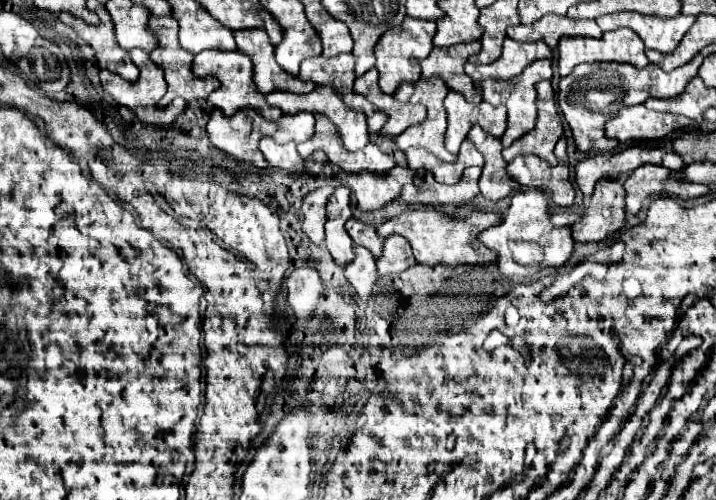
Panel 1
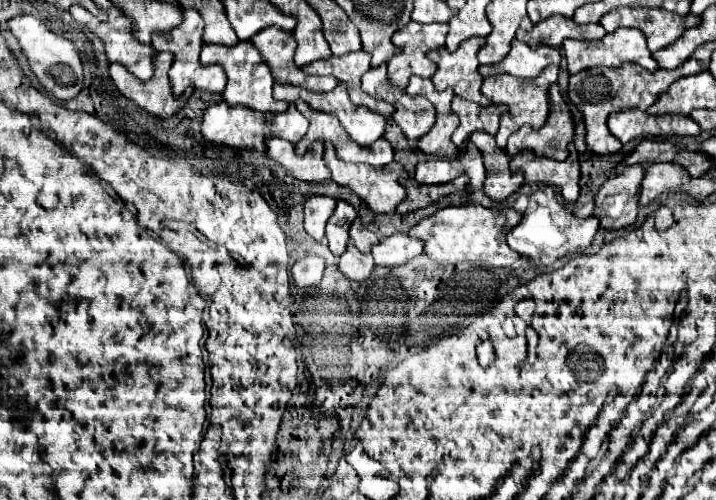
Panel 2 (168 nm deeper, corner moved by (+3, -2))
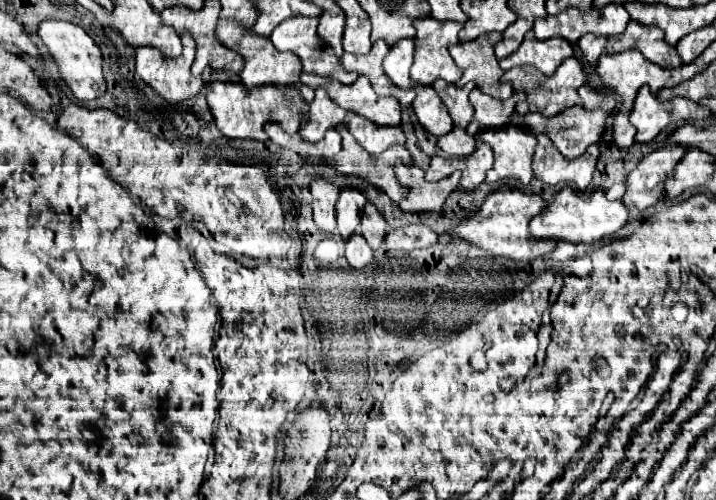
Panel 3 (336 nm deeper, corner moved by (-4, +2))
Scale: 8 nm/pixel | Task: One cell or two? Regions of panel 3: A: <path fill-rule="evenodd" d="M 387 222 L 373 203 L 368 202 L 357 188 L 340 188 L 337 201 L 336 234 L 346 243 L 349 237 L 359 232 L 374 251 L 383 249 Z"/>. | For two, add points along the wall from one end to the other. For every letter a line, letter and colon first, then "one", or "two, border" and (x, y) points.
A: two, border (367, 201), (362, 208), (362, 214), (357, 226), (358, 231)

